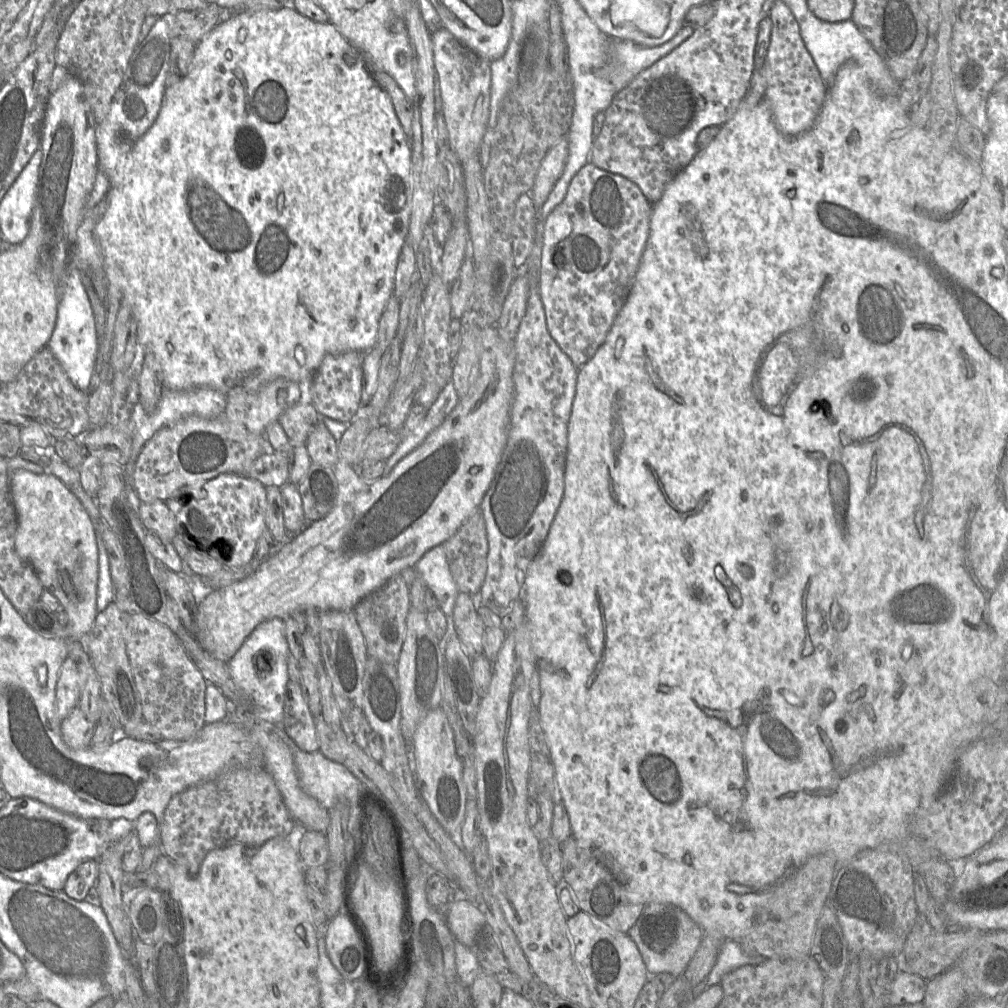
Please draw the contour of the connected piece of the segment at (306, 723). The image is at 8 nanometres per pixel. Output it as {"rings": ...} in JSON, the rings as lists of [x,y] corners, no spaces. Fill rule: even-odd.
{"rings":[[[289,680],[284,703],[282,729],[305,752],[319,750],[319,741],[312,716],[300,683]]]}

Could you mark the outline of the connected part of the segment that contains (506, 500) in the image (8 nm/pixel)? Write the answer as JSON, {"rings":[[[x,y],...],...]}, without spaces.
{"rings":[[[536,233],[536,242],[534,244],[532,253],[526,263],[526,268],[530,269],[530,272],[528,272],[527,275],[528,278],[530,278],[530,291],[527,300],[526,311],[512,342],[514,352],[515,352],[515,364],[513,369],[514,398],[510,409],[507,440],[503,452],[501,454],[501,458],[497,466],[495,475],[478,508],[478,510],[482,513],[485,521],[487,540],[488,540],[488,554],[487,554],[487,570],[485,574],[485,579],[483,581],[479,593],[477,594],[478,595],[477,602],[480,603],[481,605],[488,607],[490,610],[492,610],[495,614],[499,615],[500,617],[504,616],[506,612],[509,610],[509,608],[511,607],[511,605],[520,599],[522,595],[522,587],[525,581],[525,577],[529,565],[531,564],[534,557],[536,556],[539,548],[543,545],[544,541],[548,538],[549,532],[551,530],[553,522],[555,521],[557,512],[559,510],[559,507],[563,499],[563,495],[565,491],[566,464],[567,464],[567,433],[568,433],[571,412],[575,400],[577,382],[579,376],[579,369],[574,365],[572,360],[561,350],[561,348],[558,346],[558,344],[554,341],[554,339],[549,333],[547,323],[546,323],[543,303],[540,295],[540,290],[539,290],[540,263],[541,263],[541,246],[540,246],[540,242],[537,241],[537,233]]]}

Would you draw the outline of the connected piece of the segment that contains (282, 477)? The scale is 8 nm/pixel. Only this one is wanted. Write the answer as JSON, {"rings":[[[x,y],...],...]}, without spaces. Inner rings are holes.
{"rings":[[[272,453],[257,458],[243,475],[260,481],[264,486],[282,487],[289,482],[288,457]]]}

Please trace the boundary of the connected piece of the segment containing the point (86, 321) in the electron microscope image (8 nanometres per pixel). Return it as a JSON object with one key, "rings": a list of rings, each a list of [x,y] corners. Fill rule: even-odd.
{"rings":[[[68,267],[67,282],[59,300],[55,328],[46,348],[62,365],[73,385],[87,395],[96,366],[105,318],[106,308],[93,290],[91,279],[89,289],[86,290],[77,274],[73,274]]]}

